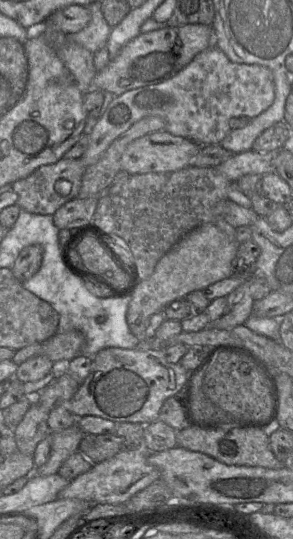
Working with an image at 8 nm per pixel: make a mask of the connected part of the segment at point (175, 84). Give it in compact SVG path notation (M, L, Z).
M213 45L212 47L200 52L197 54L193 60L182 70L176 73L173 77L154 85L149 85L133 90L129 90L124 92L119 96L114 96L113 100L110 102L103 115L98 119L96 124L93 126L91 132L89 133L90 140L89 145L84 154L80 157L85 167L91 166L95 164L102 154L106 151L106 149L110 146L110 144L123 132L125 132L131 125L140 119L148 116L158 116L162 118L165 122L165 131L171 133L175 136L180 136L191 140L199 145L218 145L220 142L231 132L231 128L229 126L229 121L235 117L245 116L248 118L255 118L265 110L267 110L275 99L275 89L274 89L274 80L272 72L261 65L250 65L250 64L238 64L229 60L229 58L221 51L217 46Z

